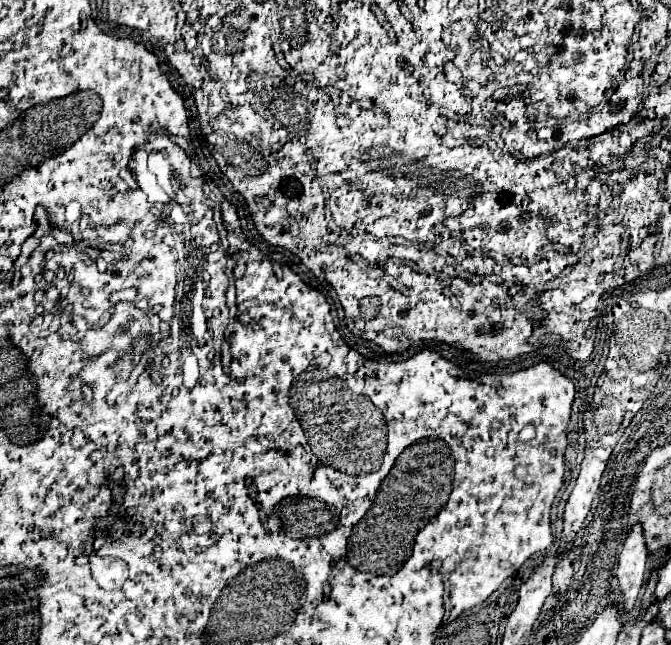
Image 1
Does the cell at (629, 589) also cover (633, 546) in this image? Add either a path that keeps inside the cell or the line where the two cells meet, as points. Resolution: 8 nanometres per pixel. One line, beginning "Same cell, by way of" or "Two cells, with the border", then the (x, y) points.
Same cell, by way of (628, 568)

